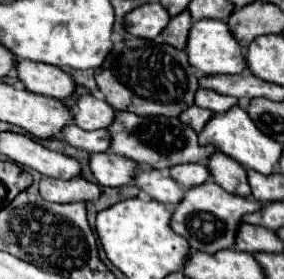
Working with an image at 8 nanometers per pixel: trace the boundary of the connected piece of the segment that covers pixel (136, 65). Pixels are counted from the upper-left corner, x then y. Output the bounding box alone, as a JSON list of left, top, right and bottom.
[94,37,198,117]

